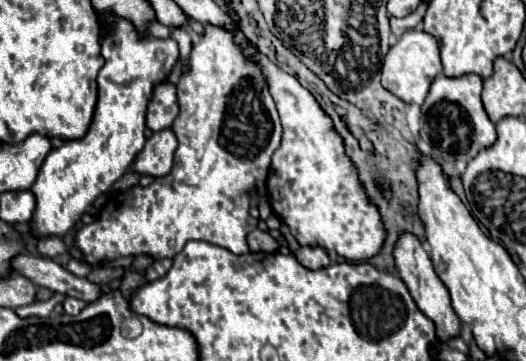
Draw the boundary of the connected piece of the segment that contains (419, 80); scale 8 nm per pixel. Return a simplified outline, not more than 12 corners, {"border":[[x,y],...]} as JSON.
{"border":[[407,30],[383,60],[381,82],[421,106],[441,72],[437,40]]}

